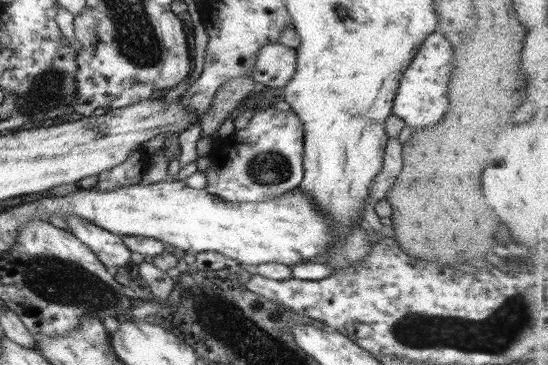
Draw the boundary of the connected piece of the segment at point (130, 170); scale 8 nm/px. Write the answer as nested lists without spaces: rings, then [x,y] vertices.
[[[141,144],[129,154],[125,162],[101,172],[97,176],[99,181],[94,189],[99,192],[113,192],[123,187],[138,185],[150,164],[151,155],[147,152],[146,146]]]

